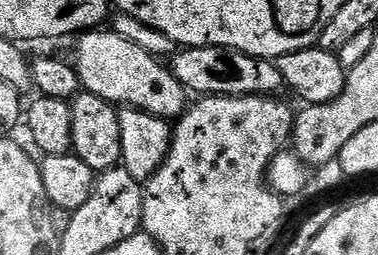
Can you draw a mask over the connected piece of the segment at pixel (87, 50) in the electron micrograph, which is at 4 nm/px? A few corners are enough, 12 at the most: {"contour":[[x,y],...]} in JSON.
{"contour":[[112,30],[85,32],[86,91],[168,122],[188,107],[162,59]]}

